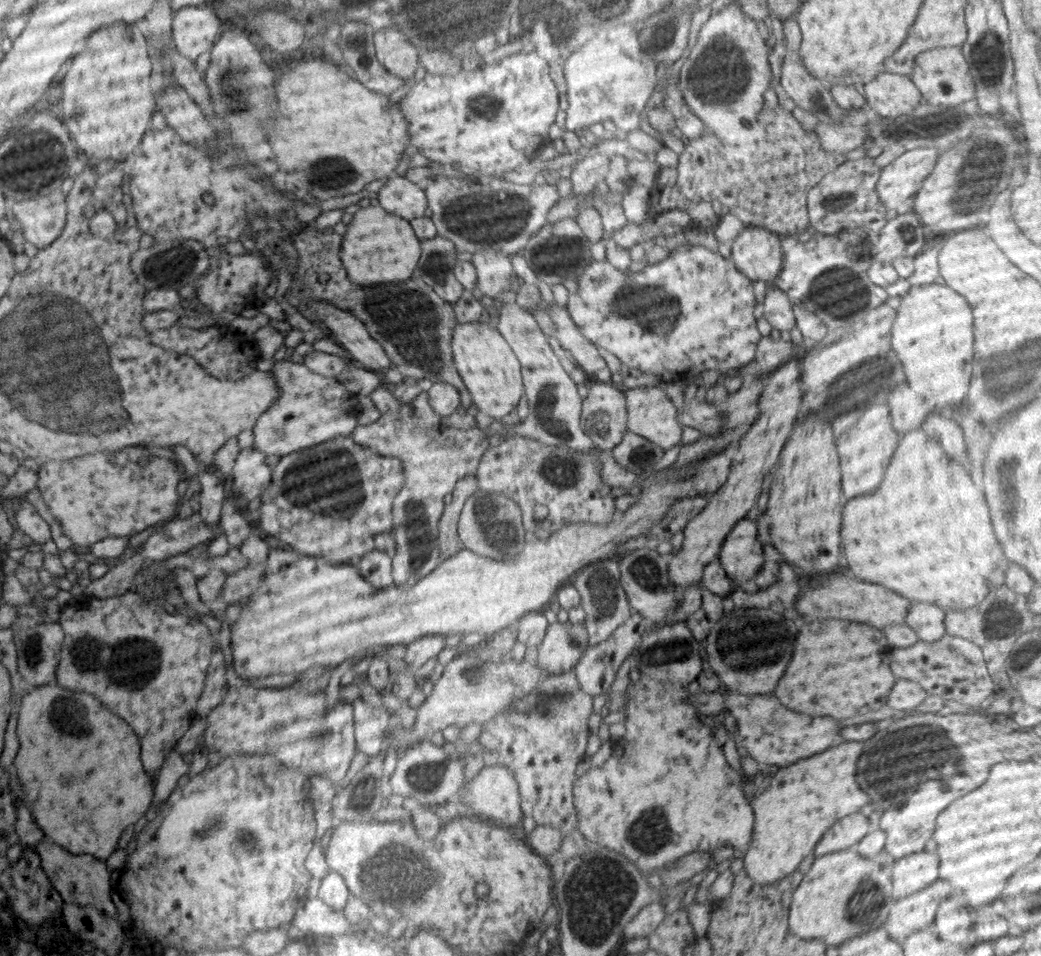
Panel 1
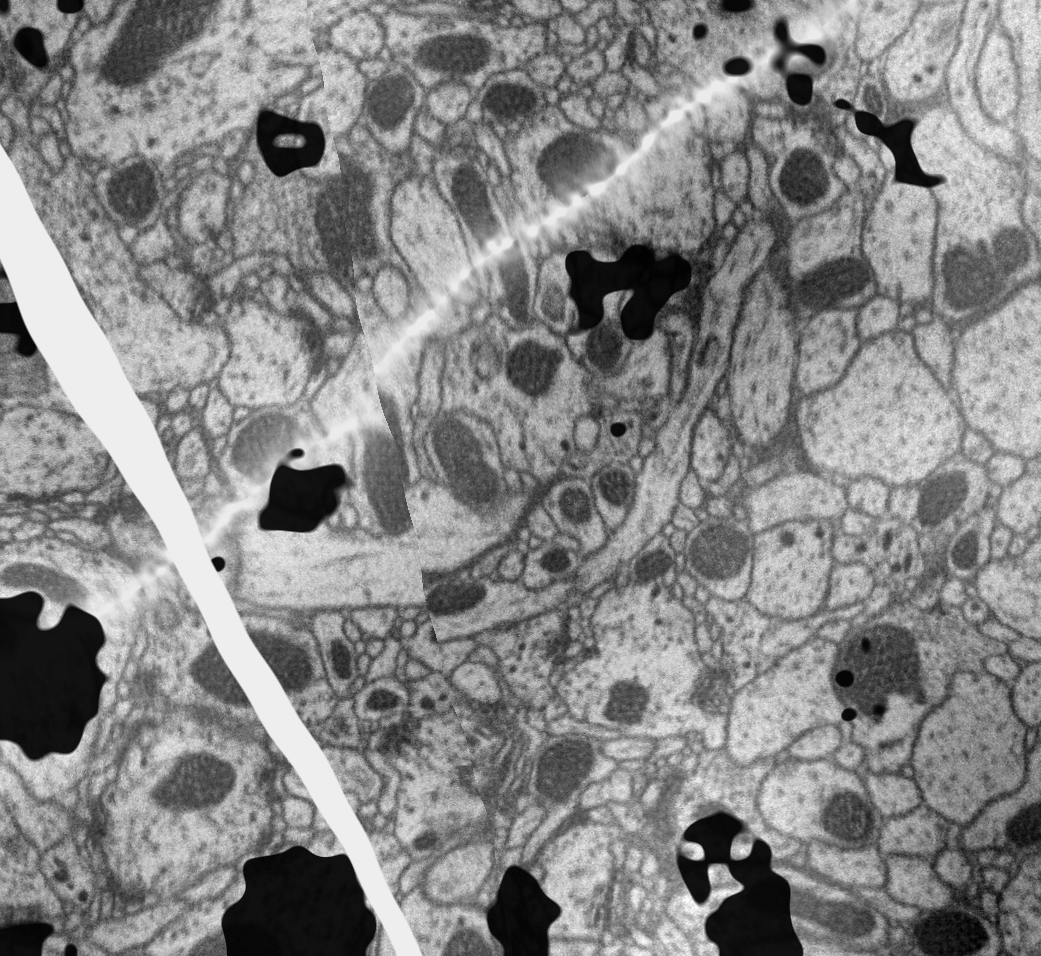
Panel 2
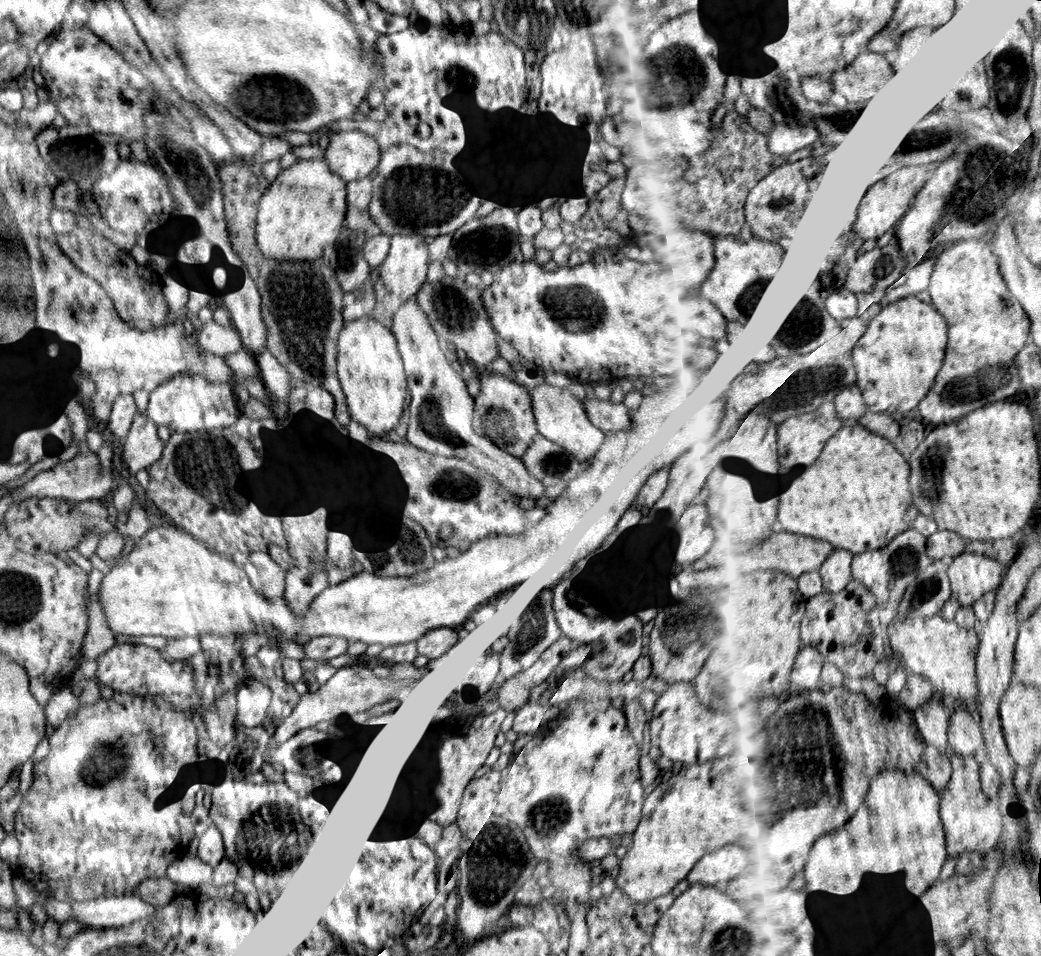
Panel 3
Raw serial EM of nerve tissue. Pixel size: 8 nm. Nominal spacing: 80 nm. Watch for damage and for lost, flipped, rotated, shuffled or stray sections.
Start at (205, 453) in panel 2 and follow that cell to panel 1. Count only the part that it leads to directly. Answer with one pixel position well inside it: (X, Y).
(232, 521)

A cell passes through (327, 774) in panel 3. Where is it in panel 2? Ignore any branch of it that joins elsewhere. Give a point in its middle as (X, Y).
(475, 679)

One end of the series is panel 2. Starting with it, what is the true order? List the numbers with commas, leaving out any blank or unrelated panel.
2, 1, 3

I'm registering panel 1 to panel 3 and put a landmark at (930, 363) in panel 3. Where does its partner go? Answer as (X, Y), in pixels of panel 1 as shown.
(961, 346)

